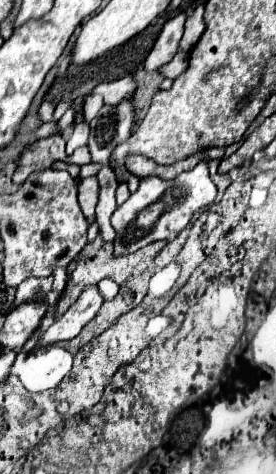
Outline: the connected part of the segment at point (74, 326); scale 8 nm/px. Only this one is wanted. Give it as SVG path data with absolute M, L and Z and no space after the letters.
M98 286L86 288L78 296L78 300L68 308L68 312L64 316L60 316L58 320L54 320L54 324L46 332L40 334L36 348L72 340L96 316L96 312L100 310L102 304L104 304L104 298L102 298Z

